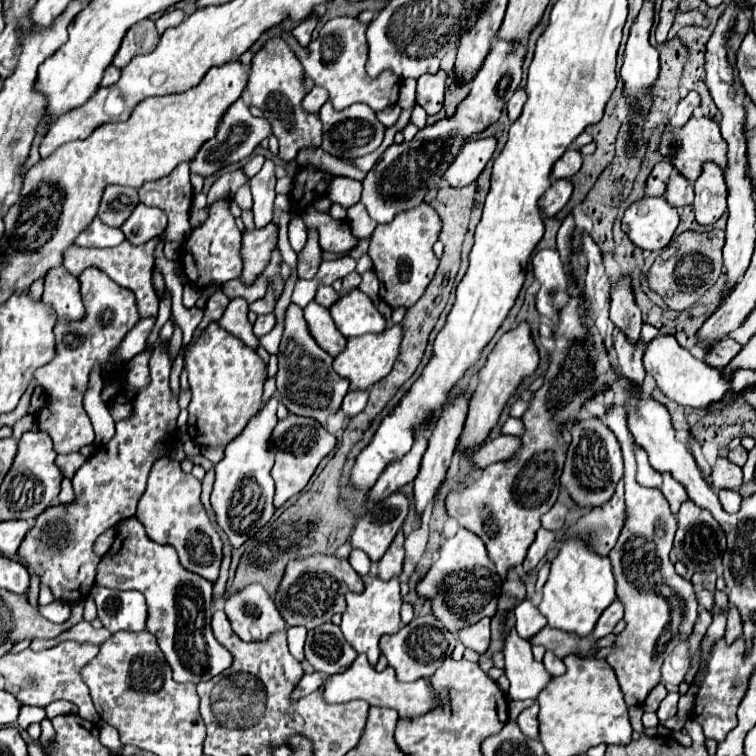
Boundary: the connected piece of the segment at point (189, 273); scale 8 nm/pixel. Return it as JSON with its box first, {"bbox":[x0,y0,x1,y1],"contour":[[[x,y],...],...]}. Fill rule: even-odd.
{"bbox":[180,199,242,287],"contour":[[[226,199],[214,201],[210,207],[210,217],[206,223],[196,227],[190,233],[190,239],[180,249],[180,263],[182,271],[196,287],[204,287],[208,283],[226,283],[230,279],[238,279],[242,273],[242,231],[236,227],[232,213],[228,211]]]}

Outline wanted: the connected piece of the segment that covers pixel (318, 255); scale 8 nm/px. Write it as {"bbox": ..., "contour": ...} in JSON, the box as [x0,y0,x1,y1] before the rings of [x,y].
{"bbox":[297,230,322,279],"contour":[[[308,230],[306,245],[298,253],[297,274],[299,279],[314,279],[320,263],[322,263],[322,249],[320,249],[318,233],[314,230]]]}

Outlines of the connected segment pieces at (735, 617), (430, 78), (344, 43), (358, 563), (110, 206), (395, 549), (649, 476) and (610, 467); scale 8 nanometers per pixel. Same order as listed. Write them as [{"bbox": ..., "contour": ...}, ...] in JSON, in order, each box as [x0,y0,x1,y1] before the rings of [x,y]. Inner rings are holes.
[{"bbox":[724,607,742,645],"contour":[[[730,607],[728,609],[728,625],[726,625],[726,635],[724,635],[724,641],[730,645],[734,643],[736,639],[742,637],[742,623],[740,623],[740,615],[738,615],[738,609],[736,607]]]},{"bbox":[416,71,446,115],"contour":[[[438,71],[432,75],[422,75],[418,79],[418,97],[416,101],[428,111],[428,115],[434,115],[440,111],[446,91],[446,71]]]},{"bbox":[282,17,400,111],"contour":[[[336,17],[330,19],[322,29],[316,41],[312,41],[308,47],[302,47],[292,31],[282,31],[282,39],[292,47],[292,51],[298,55],[304,75],[314,81],[314,85],[328,91],[328,99],[334,105],[334,109],[344,109],[352,103],[366,103],[374,111],[382,111],[398,101],[400,91],[400,79],[392,71],[384,71],[378,79],[368,77],[364,65],[368,59],[368,45],[366,45],[366,25],[362,25],[356,17]]]},{"bbox":[350,549,372,575],"contour":[[[352,549],[352,553],[350,553],[350,565],[354,567],[354,571],[358,571],[358,575],[366,575],[372,569],[370,557],[364,551],[360,551],[360,549]]]},{"bbox":[98,185,138,227],"contour":[[[108,185],[98,209],[98,217],[112,227],[120,227],[134,207],[138,205],[138,191],[132,187],[122,187],[122,185]]]},{"bbox":[376,531,404,581],"contour":[[[402,531],[394,537],[392,545],[388,547],[388,551],[384,553],[384,557],[376,563],[376,571],[378,571],[378,579],[388,581],[392,577],[398,577],[402,571],[402,561],[404,561],[404,535]]]},{"bbox":[634,445,662,487],"contour":[[[636,445],[634,453],[636,453],[636,461],[638,461],[638,475],[636,475],[638,483],[644,485],[644,487],[650,487],[650,485],[652,485],[652,487],[660,487],[660,485],[662,485],[662,473],[660,473],[660,471],[656,473],[656,471],[650,467],[650,463],[648,463],[648,459],[646,459],[646,451],[642,451],[642,447]]]},{"bbox":[562,417,624,507],"contour":[[[598,417],[572,423],[570,433],[572,433],[572,443],[568,445],[568,451],[566,451],[562,485],[578,505],[582,507],[602,505],[614,495],[616,483],[624,473],[620,443],[616,435]]]}]

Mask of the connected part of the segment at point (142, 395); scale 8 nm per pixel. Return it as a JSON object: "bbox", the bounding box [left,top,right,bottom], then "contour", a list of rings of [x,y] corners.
{"bbox":[18,345,180,603],"contour":[[[158,345],[152,353],[150,359],[150,377],[152,383],[150,387],[142,389],[138,393],[138,397],[134,399],[134,413],[130,419],[118,421],[116,423],[116,435],[114,439],[110,439],[110,443],[106,443],[104,447],[100,447],[94,457],[90,457],[74,475],[72,485],[74,485],[74,501],[72,503],[60,503],[60,505],[50,505],[48,509],[44,509],[38,517],[34,527],[26,533],[20,549],[18,549],[18,557],[24,561],[24,565],[28,567],[30,573],[34,573],[40,579],[40,585],[46,585],[54,599],[58,601],[72,601],[78,603],[82,599],[86,599],[90,595],[90,589],[94,587],[94,575],[96,575],[96,565],[100,561],[98,555],[94,555],[92,545],[94,541],[108,529],[114,527],[122,517],[130,517],[136,513],[136,505],[138,499],[142,497],[142,491],[146,491],[146,479],[150,473],[150,467],[154,463],[158,455],[158,451],[154,449],[154,443],[166,443],[172,441],[170,431],[176,429],[176,417],[180,413],[178,409],[178,399],[170,393],[170,385],[168,385],[168,377],[170,377],[170,367],[172,361],[168,357],[168,345]]]}

